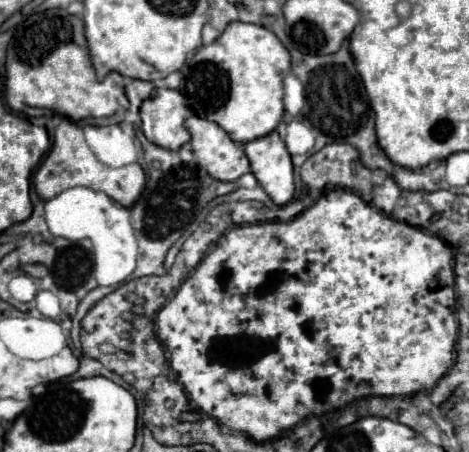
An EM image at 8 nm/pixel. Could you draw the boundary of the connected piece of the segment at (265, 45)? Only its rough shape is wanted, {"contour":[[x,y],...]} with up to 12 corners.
{"contour":[[230,23],[188,61],[188,105],[236,143],[284,115],[290,53]]}

